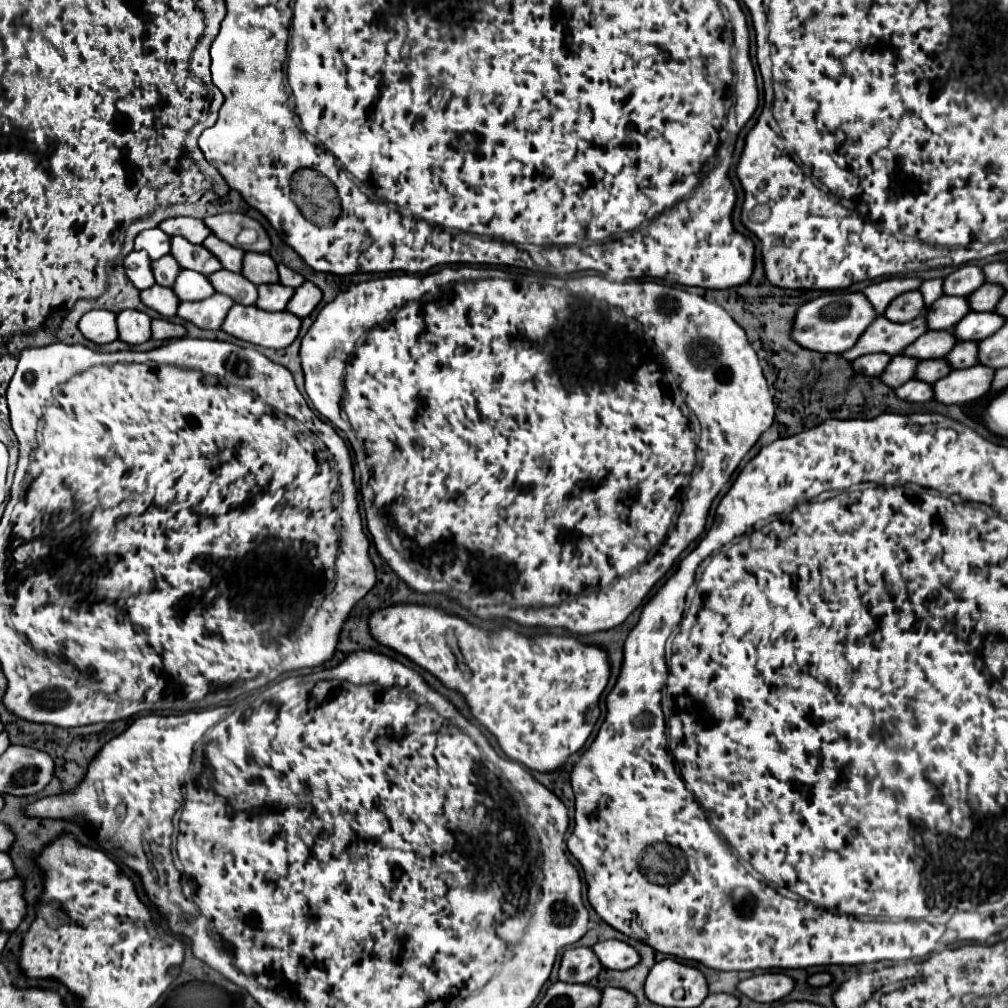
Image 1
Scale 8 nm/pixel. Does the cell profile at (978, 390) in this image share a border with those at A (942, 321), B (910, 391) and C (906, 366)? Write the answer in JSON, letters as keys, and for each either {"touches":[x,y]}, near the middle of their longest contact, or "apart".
{"A":"apart","B":{"touches":[933,390]},"C":"apart"}

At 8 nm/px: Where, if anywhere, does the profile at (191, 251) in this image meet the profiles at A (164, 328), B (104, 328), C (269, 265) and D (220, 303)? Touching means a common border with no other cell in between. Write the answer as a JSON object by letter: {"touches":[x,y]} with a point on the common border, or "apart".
{"A":"apart","B":"apart","C":"apart","D":"apart"}

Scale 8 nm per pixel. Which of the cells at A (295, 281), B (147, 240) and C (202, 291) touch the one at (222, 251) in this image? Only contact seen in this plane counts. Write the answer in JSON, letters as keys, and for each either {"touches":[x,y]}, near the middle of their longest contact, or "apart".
{"A":"apart","B":"apart","C":"apart"}

